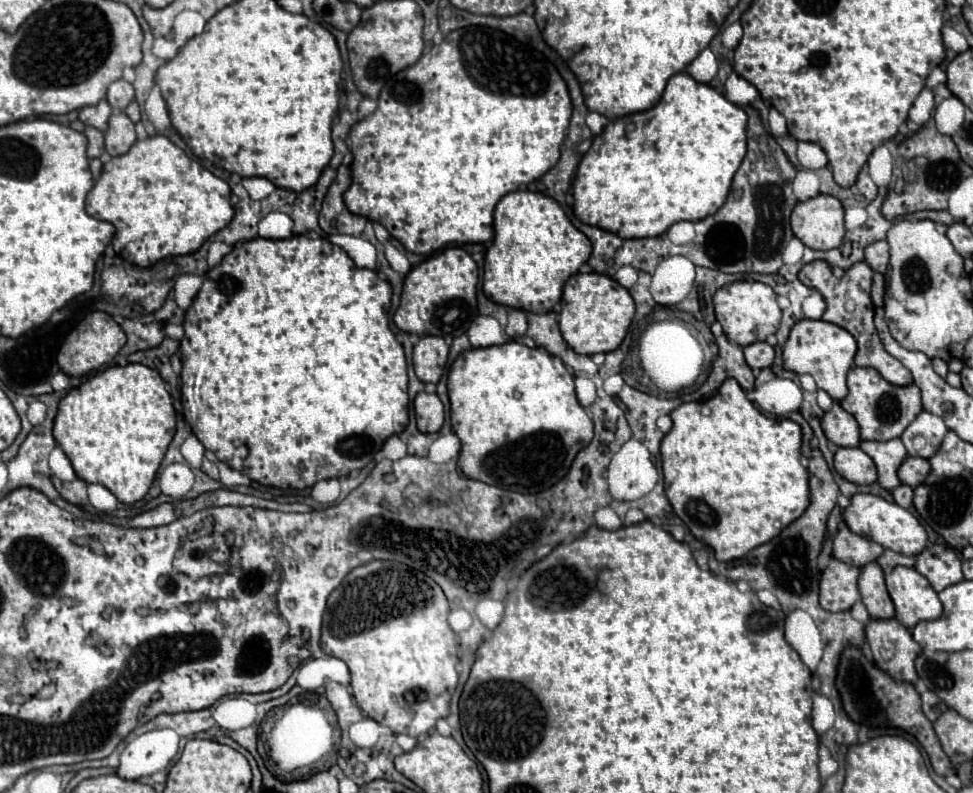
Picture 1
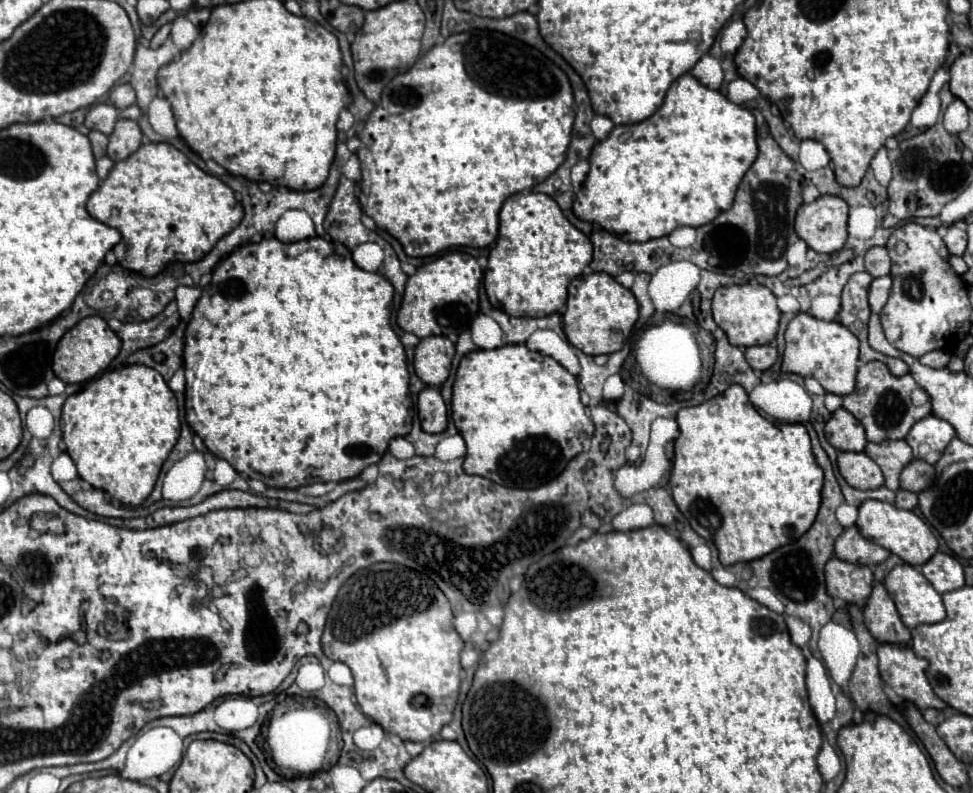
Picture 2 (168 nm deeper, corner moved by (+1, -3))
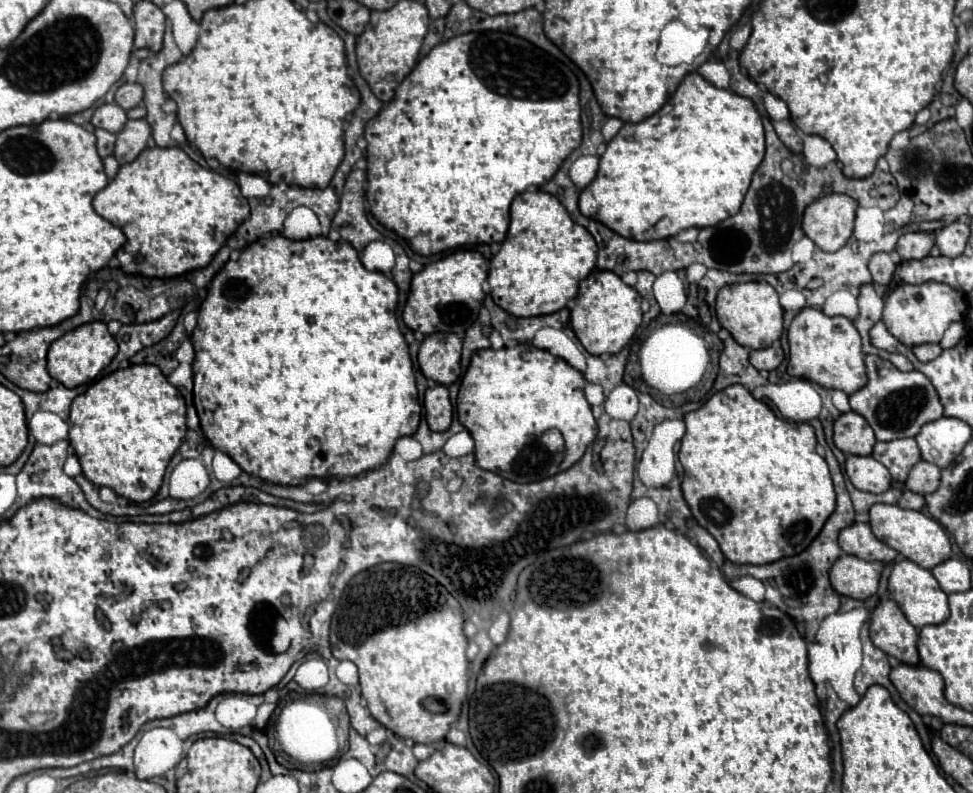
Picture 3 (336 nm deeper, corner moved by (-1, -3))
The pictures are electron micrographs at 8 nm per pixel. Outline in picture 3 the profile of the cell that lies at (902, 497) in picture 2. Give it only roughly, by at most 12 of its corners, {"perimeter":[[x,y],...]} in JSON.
{"perimeter":[[904,490],[898,506],[922,510],[924,496]]}

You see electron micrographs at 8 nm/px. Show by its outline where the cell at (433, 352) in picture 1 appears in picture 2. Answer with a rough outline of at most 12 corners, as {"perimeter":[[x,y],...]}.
{"perimeter":[[448,338],[420,340],[414,370],[428,386],[450,376],[454,344]]}

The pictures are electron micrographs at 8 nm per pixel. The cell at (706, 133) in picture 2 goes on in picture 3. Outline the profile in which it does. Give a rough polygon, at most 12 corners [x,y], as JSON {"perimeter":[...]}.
{"perimeter":[[698,72],[606,144],[578,208],[630,240],[736,214],[754,104]]}

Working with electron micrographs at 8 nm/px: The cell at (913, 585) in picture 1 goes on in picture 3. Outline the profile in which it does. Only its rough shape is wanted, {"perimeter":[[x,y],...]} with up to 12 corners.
{"perimeter":[[900,560],[888,594],[916,628],[948,620],[930,570]]}

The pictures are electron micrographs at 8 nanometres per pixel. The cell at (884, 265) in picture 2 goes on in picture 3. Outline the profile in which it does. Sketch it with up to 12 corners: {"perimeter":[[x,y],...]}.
{"perimeter":[[878,252],[868,270],[876,284],[892,280],[896,264],[890,254]]}

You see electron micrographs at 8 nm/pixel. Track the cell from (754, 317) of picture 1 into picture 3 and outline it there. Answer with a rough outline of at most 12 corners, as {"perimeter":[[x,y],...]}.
{"perimeter":[[768,282],[724,286],[722,328],[744,348],[772,346],[782,306]]}

